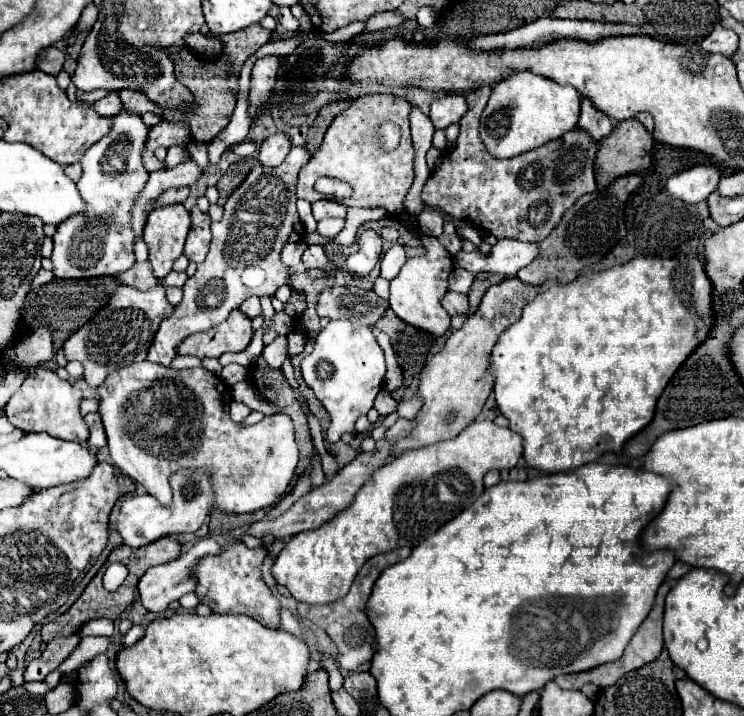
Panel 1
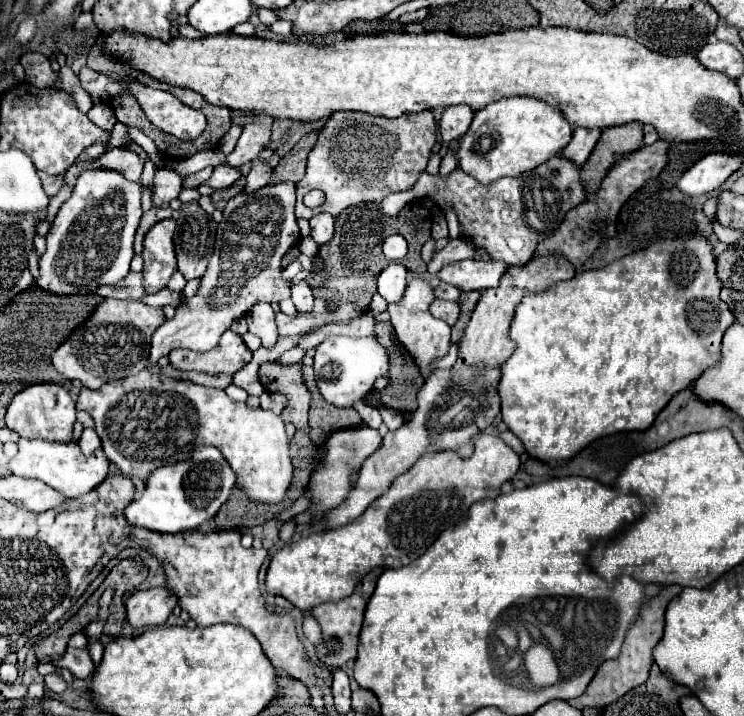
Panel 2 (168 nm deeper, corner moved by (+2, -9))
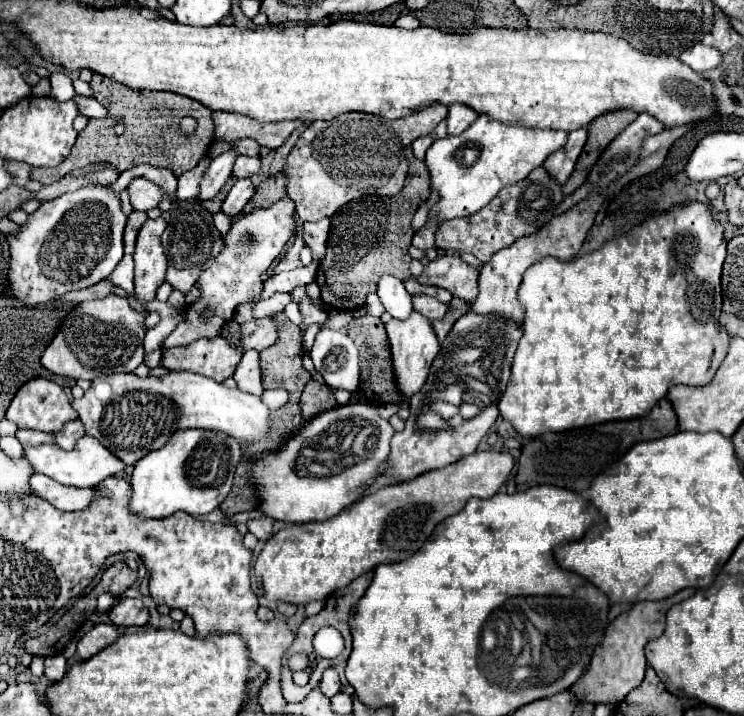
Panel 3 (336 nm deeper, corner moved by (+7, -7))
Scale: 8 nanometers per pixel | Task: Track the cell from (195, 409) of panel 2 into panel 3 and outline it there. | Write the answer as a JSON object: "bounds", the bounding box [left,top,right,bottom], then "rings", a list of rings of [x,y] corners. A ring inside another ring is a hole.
{"bounds":[71,370,269,466],"rings":[[[187,370],[185,372],[169,372],[161,378],[155,378],[155,376],[139,378],[135,374],[101,376],[91,382],[91,388],[85,390],[83,398],[73,400],[71,404],[79,414],[79,422],[83,424],[85,434],[97,438],[107,450],[111,450],[115,456],[119,456],[127,466],[135,464],[147,452],[163,448],[163,444],[171,438],[171,432],[183,430],[183,428],[211,428],[211,430],[221,430],[229,436],[235,436],[243,446],[243,456],[249,458],[251,454],[247,452],[247,446],[265,438],[267,418],[269,418],[269,408],[257,396],[245,394],[239,388],[235,388],[235,390],[225,388],[223,384],[219,384],[203,374],[195,374],[195,372],[187,372]]]}

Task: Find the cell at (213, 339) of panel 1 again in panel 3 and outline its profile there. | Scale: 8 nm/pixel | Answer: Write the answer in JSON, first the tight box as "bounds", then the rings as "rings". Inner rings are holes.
{"bounds":[161,338,243,382],"rings":[[[199,338],[193,344],[165,348],[161,356],[161,366],[167,370],[191,370],[223,382],[233,376],[243,350],[231,346],[225,338]]]}

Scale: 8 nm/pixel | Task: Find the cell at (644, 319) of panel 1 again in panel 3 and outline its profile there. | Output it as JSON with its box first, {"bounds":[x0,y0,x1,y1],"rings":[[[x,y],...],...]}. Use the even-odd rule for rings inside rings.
{"bounds":[497,202,727,438],"rings":[[[689,202],[689,204],[673,206],[671,210],[641,222],[629,234],[613,238],[613,240],[605,242],[599,250],[593,250],[585,256],[577,256],[567,262],[553,258],[553,256],[541,258],[537,264],[533,264],[525,272],[521,288],[519,288],[519,300],[525,306],[523,338],[515,352],[511,380],[507,384],[505,394],[501,395],[497,404],[500,415],[505,420],[509,420],[521,436],[531,438],[531,436],[543,434],[545,430],[567,430],[567,428],[579,428],[579,426],[589,426],[589,424],[603,424],[609,420],[637,418],[643,412],[649,412],[667,394],[667,390],[671,386],[709,384],[713,380],[711,366],[715,360],[715,342],[717,342],[717,338],[719,340],[725,338],[725,334],[719,332],[717,322],[715,322],[721,314],[721,272],[723,272],[725,256],[727,256],[727,240],[723,236],[723,224],[713,218],[711,208],[707,204]]]}

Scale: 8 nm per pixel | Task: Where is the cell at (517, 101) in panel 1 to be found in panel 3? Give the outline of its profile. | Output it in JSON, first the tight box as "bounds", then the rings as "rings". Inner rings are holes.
{"bounds":[425,114,567,224],"rings":[[[483,114],[477,118],[475,126],[469,126],[463,134],[435,140],[425,156],[431,192],[437,192],[439,196],[429,210],[429,220],[441,224],[451,218],[465,218],[479,212],[503,186],[527,178],[531,170],[541,166],[549,154],[563,148],[565,142],[567,132],[563,130],[523,128],[517,124],[509,126]]]}

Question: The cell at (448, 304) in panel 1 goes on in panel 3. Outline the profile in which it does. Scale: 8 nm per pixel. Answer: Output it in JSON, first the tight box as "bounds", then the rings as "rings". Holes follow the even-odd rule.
{"bounds":[413,294,447,320],"rings":[[[419,294],[419,296],[413,296],[413,306],[419,314],[427,316],[429,320],[439,320],[445,316],[447,312],[447,306],[441,304],[439,300],[431,298],[431,296],[425,296],[425,294]]]}

